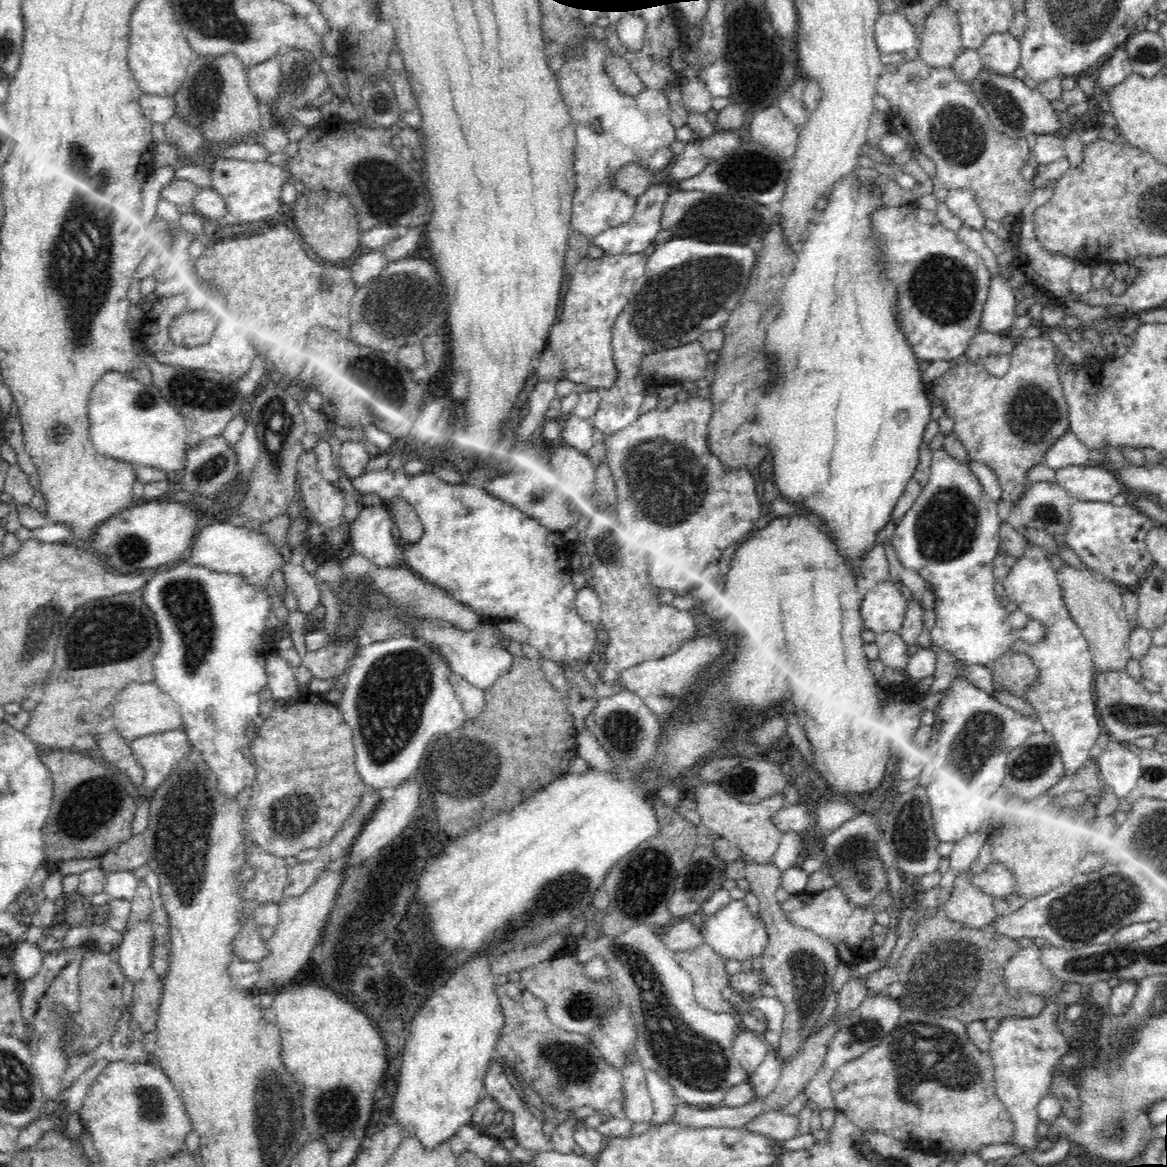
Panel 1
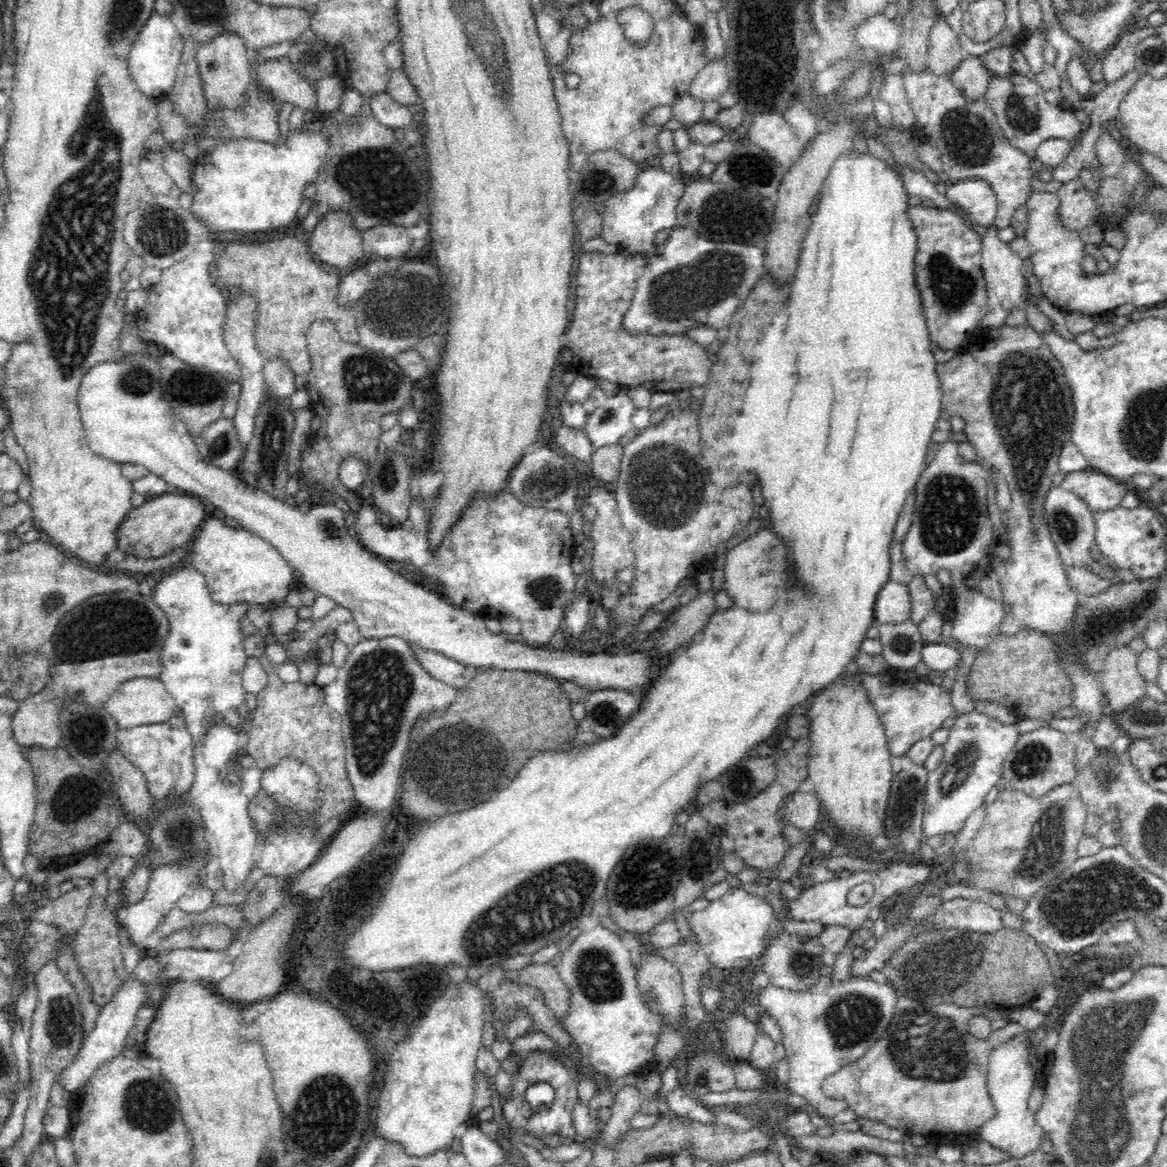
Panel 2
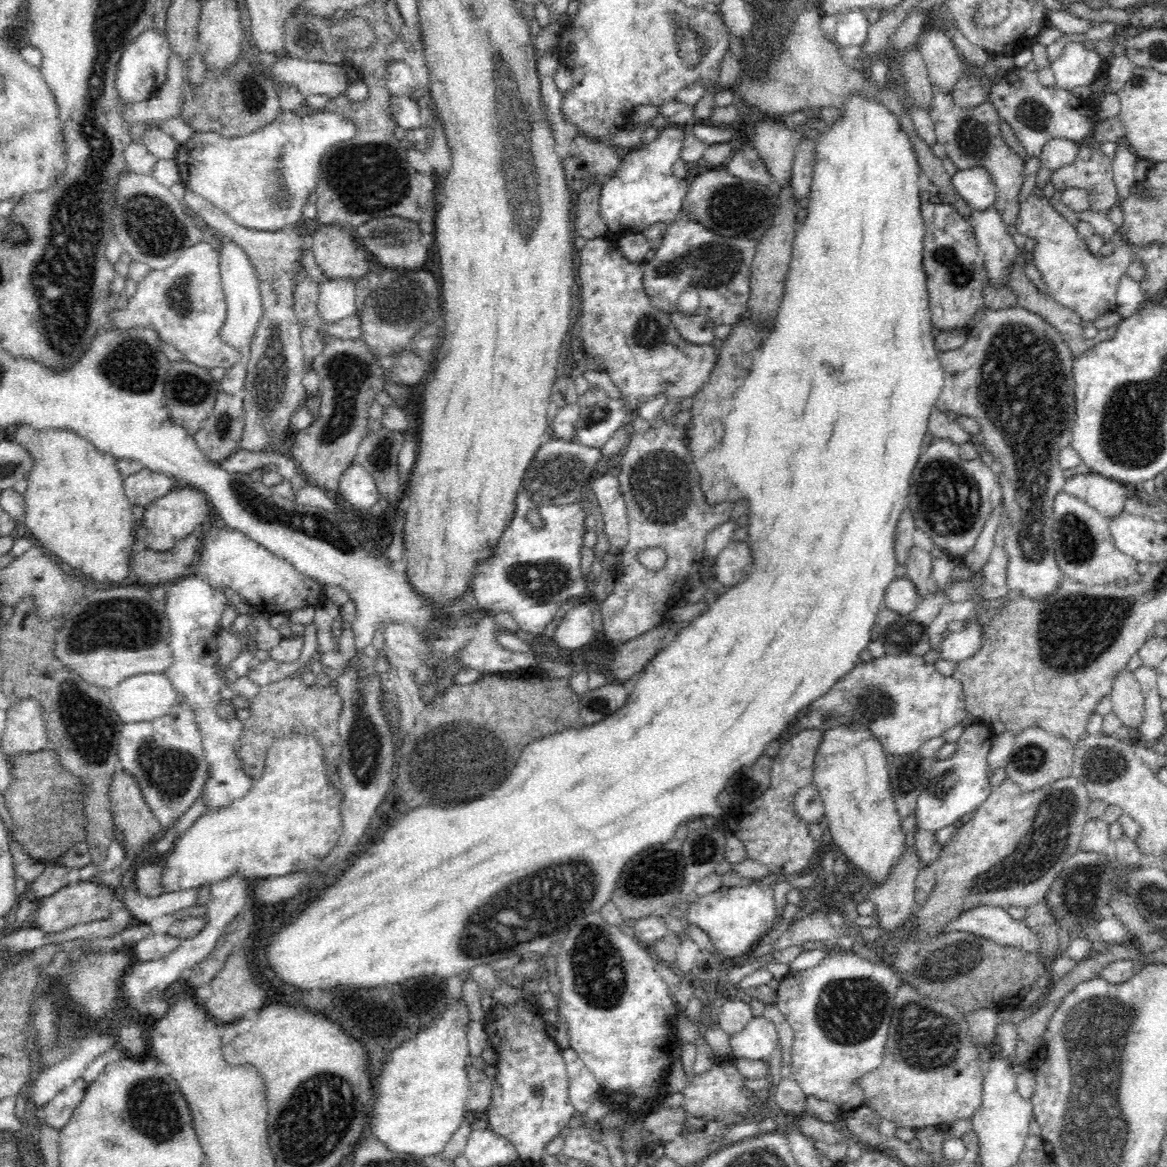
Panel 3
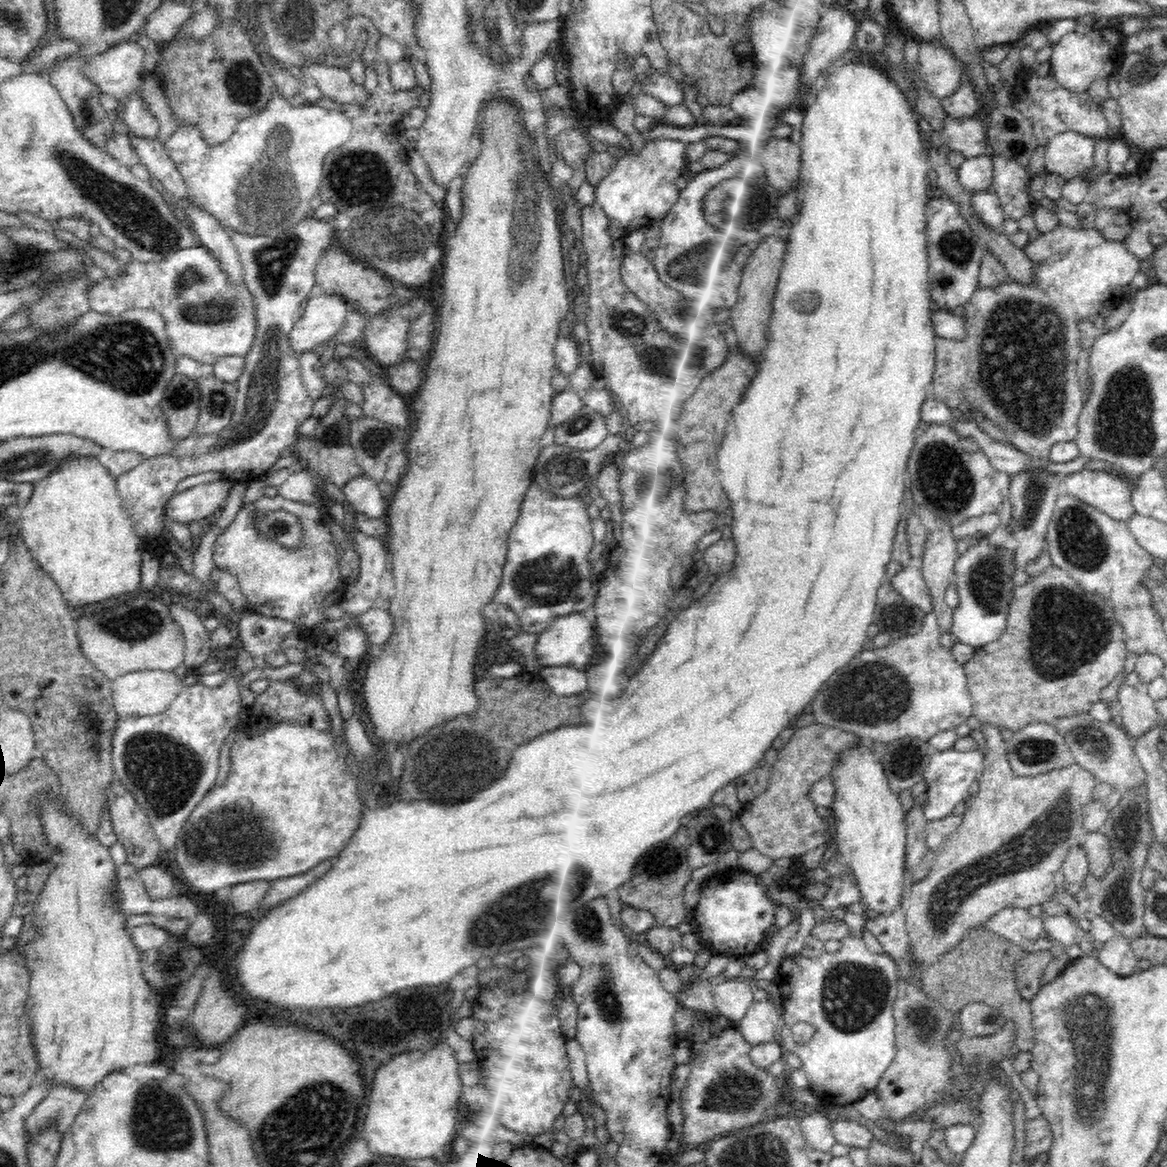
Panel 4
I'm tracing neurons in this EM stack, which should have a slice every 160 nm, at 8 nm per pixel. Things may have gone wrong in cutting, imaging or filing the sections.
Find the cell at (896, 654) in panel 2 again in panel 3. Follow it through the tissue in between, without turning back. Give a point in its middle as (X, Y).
(901, 634)

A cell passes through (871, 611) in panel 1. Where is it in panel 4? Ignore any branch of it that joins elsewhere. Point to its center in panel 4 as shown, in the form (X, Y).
(910, 584)

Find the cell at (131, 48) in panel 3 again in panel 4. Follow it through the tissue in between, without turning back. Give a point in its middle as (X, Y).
(119, 71)

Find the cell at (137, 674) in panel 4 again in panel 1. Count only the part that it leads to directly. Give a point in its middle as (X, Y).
(141, 709)

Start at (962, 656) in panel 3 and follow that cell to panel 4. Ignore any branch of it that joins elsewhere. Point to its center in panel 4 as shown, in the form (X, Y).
(983, 576)

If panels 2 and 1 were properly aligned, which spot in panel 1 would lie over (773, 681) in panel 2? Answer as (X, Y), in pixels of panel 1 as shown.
(778, 682)

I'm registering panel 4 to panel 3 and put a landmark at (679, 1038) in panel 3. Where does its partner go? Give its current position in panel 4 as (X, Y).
(680, 1034)

